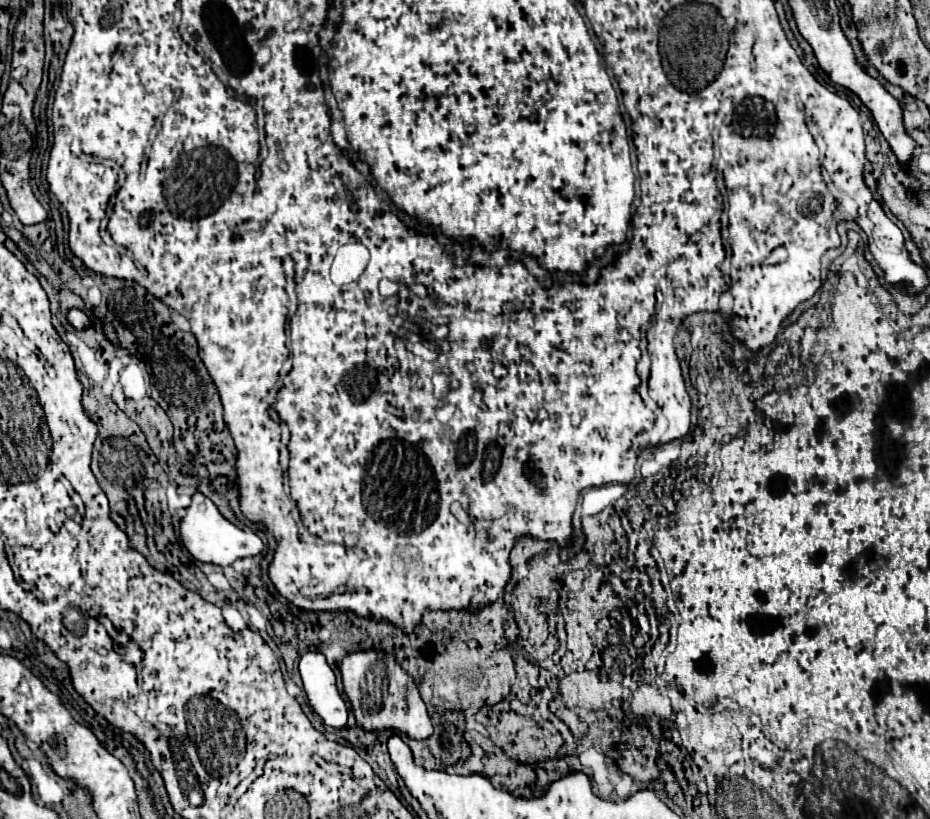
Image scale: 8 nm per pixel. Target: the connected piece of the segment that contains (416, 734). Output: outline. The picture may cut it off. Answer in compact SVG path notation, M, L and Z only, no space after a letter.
M380 649L352 651L344 657L340 673L344 691L360 727L372 731L398 729L412 739L426 739L432 735L432 721L420 697L418 685L408 671L402 671L402 665L394 659L394 655Z

